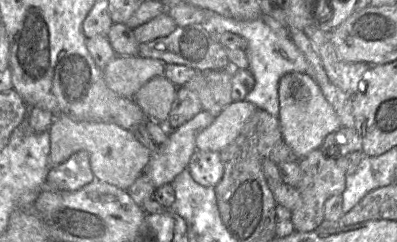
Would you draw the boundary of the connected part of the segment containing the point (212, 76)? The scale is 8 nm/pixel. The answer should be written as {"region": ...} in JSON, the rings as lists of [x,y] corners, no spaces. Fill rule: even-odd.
{"region":[[[232,70],[197,71],[183,87],[196,93],[203,110],[216,118],[233,102],[232,78]]]}

